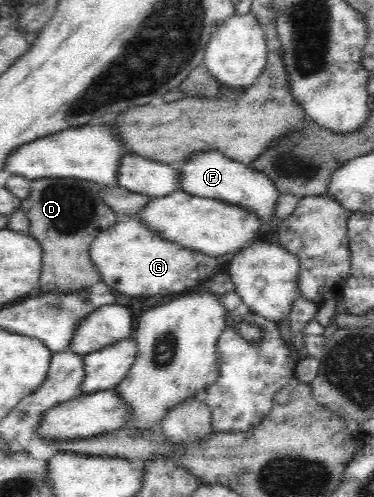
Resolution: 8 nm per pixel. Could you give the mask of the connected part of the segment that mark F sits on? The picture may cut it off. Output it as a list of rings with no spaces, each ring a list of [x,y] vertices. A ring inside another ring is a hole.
[[[206,151],[186,159],[181,171],[181,190],[194,196],[211,198],[230,205],[238,205],[256,214],[260,224],[266,226],[272,219],[280,191],[264,173],[254,171],[244,163],[236,162],[218,151]]]

